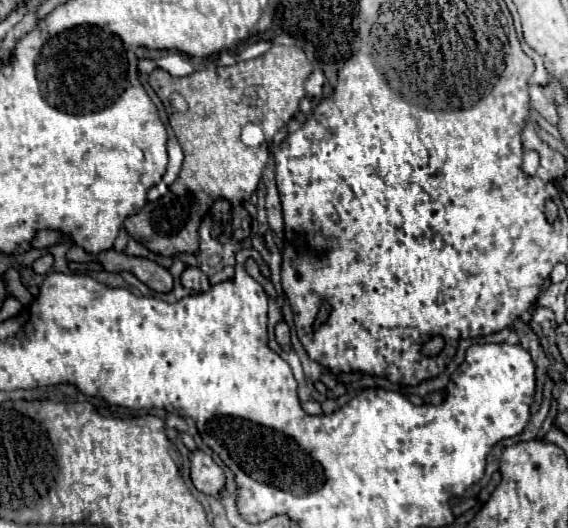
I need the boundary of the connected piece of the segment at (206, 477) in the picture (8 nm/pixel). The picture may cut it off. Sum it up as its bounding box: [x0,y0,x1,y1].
[191,449,225,497]

